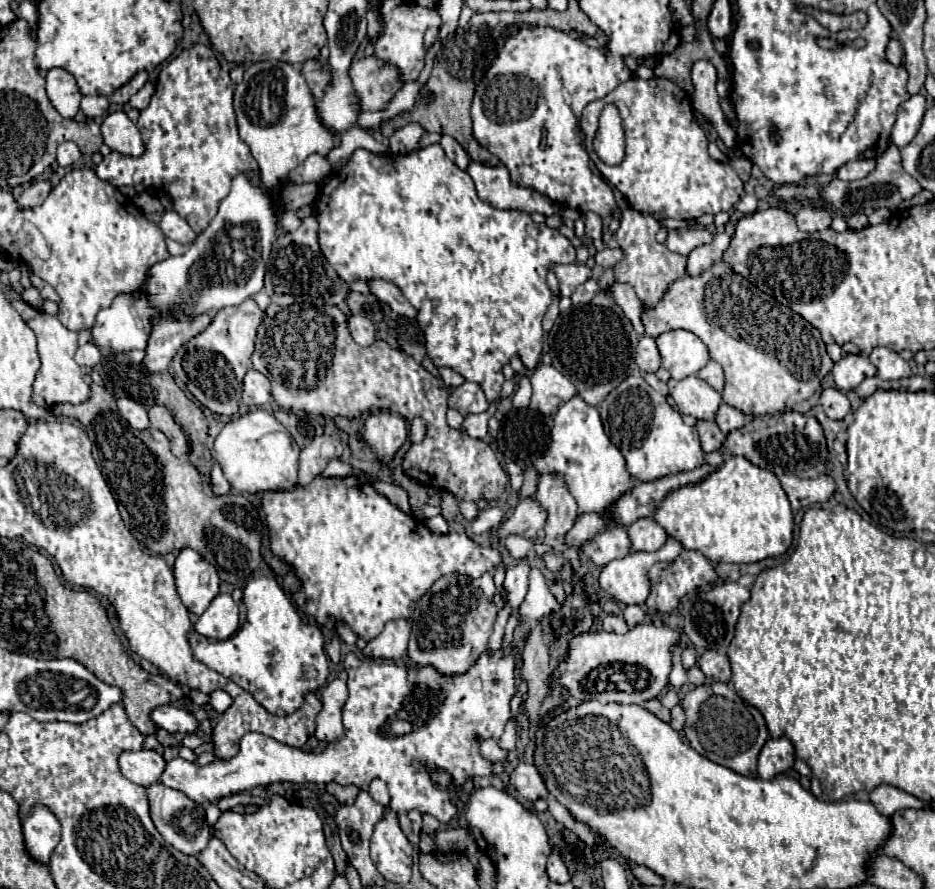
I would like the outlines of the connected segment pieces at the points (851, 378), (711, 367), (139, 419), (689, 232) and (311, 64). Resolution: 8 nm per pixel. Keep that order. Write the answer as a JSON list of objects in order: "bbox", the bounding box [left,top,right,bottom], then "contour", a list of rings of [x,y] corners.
[{"bbox":[833,355,877,391],"contour":[[[847,355],[833,365],[833,379],[841,391],[855,389],[863,379],[873,377],[877,367],[865,355]]]},{"bbox":[697,361,725,391],"contour":[[[709,361],[699,373],[697,373],[697,377],[701,377],[705,383],[709,383],[715,391],[723,391],[723,387],[725,387],[725,379],[723,379],[723,367],[719,365],[719,363],[715,363],[715,361]]]},{"bbox":[117,397,149,431],"contour":[[[121,397],[121,399],[117,401],[117,407],[119,407],[121,417],[123,417],[133,429],[137,429],[137,431],[149,429],[147,409],[145,409],[141,403],[137,403],[137,401],[129,399],[129,397]]]},{"bbox":[665,227,713,257],"contour":[[[691,227],[691,229],[683,229],[683,231],[669,231],[665,245],[669,251],[681,253],[687,257],[695,247],[711,243],[711,241],[713,241],[713,235],[707,229]]]},{"bbox":[301,59,331,101],"contour":[[[309,59],[309,61],[303,63],[301,73],[303,73],[303,77],[307,79],[313,97],[315,97],[317,101],[321,101],[321,97],[325,95],[325,89],[329,87],[329,81],[331,81],[329,69],[323,67],[323,63],[321,63],[319,59]]]}]

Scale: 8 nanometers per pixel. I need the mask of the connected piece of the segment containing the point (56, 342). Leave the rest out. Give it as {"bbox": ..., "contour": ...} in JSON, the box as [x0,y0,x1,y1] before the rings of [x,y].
{"bbox":[11,299,91,409],"contour":[[[11,299],[15,311],[23,317],[23,321],[33,329],[33,333],[37,335],[37,349],[41,355],[41,369],[35,377],[33,383],[33,395],[31,395],[31,403],[35,403],[37,407],[45,407],[51,409],[59,403],[85,403],[91,395],[91,387],[85,385],[83,381],[83,371],[81,367],[75,363],[75,351],[79,349],[81,343],[91,342],[91,333],[89,331],[69,331],[65,329],[57,317],[51,317],[31,305],[27,305],[23,299]]]}

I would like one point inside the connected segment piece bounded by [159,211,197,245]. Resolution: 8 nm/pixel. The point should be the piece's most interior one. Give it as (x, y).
(175, 228)

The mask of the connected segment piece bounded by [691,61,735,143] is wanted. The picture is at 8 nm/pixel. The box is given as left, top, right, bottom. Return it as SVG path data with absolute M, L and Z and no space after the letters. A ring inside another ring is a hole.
M695 61L691 69L691 79L695 85L693 93L693 107L703 113L703 117L715 127L721 141L731 141L735 137L735 131L729 127L721 107L719 107L719 95L715 91L717 83L717 71L711 61Z

